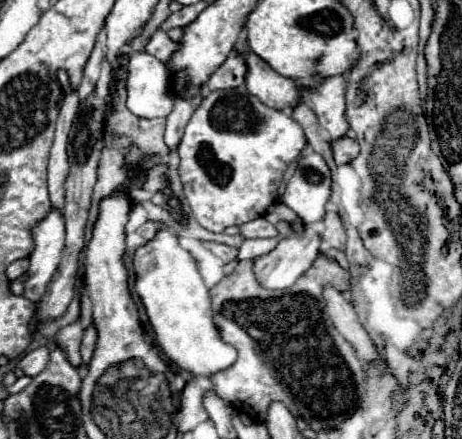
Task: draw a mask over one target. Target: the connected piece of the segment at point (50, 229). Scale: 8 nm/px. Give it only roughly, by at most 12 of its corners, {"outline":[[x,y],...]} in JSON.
{"outline":[[55,210],[33,230],[25,298],[39,302],[65,248]]}

